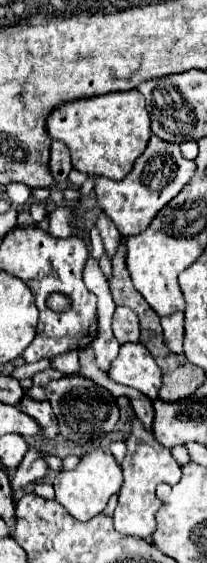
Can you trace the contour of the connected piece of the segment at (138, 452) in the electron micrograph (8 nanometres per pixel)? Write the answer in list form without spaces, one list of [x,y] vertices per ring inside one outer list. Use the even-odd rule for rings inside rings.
[[[134,421],[132,433],[126,439],[126,459],[122,463],[122,473],[124,473],[124,485],[120,489],[118,495],[118,505],[114,511],[114,529],[122,535],[132,535],[132,537],[140,537],[150,541],[154,529],[156,529],[156,521],[154,515],[160,509],[160,499],[156,497],[156,487],[160,483],[176,483],[180,481],[180,465],[176,463],[176,459],[172,457],[170,449],[162,447],[150,431],[146,431],[138,421]]]

